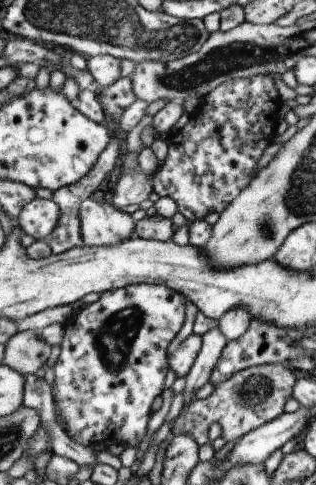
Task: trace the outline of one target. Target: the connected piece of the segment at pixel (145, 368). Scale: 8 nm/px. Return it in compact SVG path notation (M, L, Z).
M136 284L125 288L113 289L104 292L100 297L85 308L79 308L65 325L65 334L62 341L61 352L57 363L54 365L55 380L53 381L53 394L57 403L57 413L65 422L65 430L68 435L78 443L85 446L99 448L111 444L125 444L126 447L140 447L148 433L148 421L152 417L152 405L158 395L164 393L166 389L166 375L168 375L168 347L184 327L186 319L186 298L184 294L170 289L168 286L160 284Z

